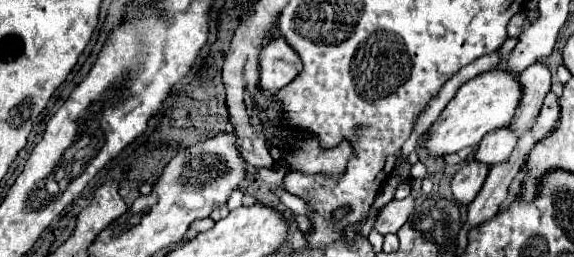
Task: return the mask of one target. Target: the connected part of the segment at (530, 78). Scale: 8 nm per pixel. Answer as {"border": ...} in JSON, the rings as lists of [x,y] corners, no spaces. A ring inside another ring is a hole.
{"border":[[[536,62],[534,66],[528,66],[520,74],[520,82],[524,86],[524,94],[522,94],[520,110],[516,112],[514,122],[510,124],[510,130],[514,130],[516,138],[522,138],[536,124],[536,118],[542,108],[542,100],[550,90],[550,70],[542,62]]]}

